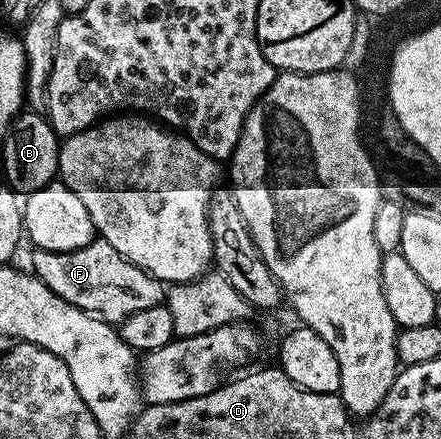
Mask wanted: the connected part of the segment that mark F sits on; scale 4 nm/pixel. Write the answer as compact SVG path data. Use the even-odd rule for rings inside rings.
M94 240L87 244L87 248L71 252L34 249L32 253L32 273L47 284L55 296L110 324L120 324L127 316L143 312L143 308L155 308L166 301L166 287L155 276L131 264L131 260L115 252L115 248L104 240Z

